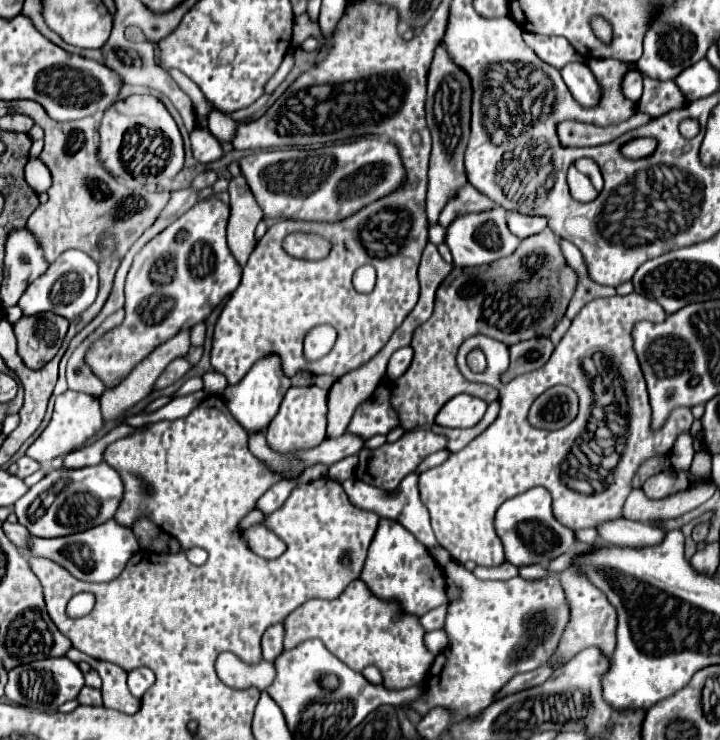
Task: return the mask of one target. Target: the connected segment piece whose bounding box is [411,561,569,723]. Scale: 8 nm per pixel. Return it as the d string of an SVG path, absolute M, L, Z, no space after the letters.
M453 561L447 563L445 573L451 581L455 581L461 587L461 599L449 605L449 613L445 621L449 645L443 653L437 655L433 667L429 669L429 675L425 679L425 695L411 705L421 715L425 715L435 705L451 707L455 711L453 723L457 723L485 709L493 701L493 695L513 675L533 671L549 661L563 633L563 627L569 621L569 607L563 589L557 581L557 575L549 575L543 581L525 581L521 577L513 577L509 581L481 581L471 571L463 569L463 565L455 565Z

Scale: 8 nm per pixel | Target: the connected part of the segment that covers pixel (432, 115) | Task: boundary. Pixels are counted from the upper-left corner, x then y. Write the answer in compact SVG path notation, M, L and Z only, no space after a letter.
M439 45L429 69L429 87L427 87L427 127L433 137L433 151L429 161L429 191L427 191L427 217L429 223L437 223L445 201L465 187L465 149L471 133L471 77L449 59L445 47Z

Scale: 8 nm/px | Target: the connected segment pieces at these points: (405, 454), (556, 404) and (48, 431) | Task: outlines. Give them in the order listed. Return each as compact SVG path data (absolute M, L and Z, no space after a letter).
M413 429L401 435L399 441L395 443L385 443L379 449L361 449L359 451L359 465L355 469L355 477L371 483L383 491L393 491L401 479L411 473L427 455L445 449L447 447L447 437L445 435L435 435L431 429Z
M565 385L547 389L531 405L531 425L539 429L561 429L577 415L577 395Z
M65 391L63 395L57 395L55 399L55 411L53 419L45 427L45 431L39 435L39 439L27 449L27 455L41 465L49 465L51 459L65 455L77 447L81 447L85 441L95 437L101 429L101 411L99 411L99 399L87 395L87 393L75 393Z

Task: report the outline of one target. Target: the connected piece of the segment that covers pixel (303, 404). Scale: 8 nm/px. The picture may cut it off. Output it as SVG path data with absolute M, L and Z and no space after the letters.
M317 385L289 387L281 401L277 417L273 417L267 427L269 447L281 455L317 447L323 441L323 435L327 435L327 393L327 389L321 389Z

